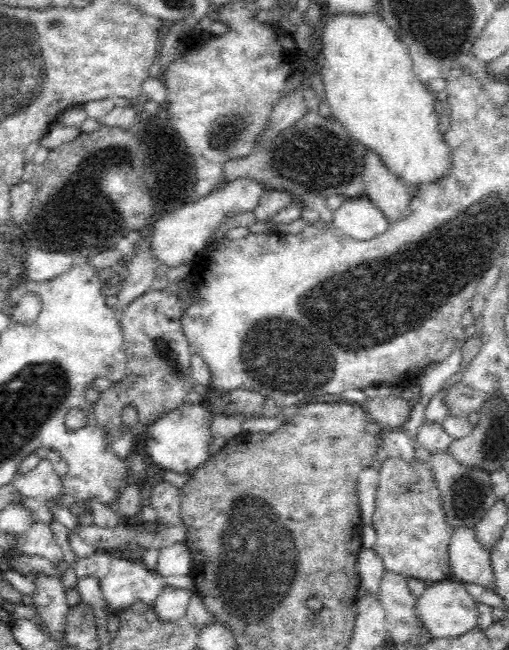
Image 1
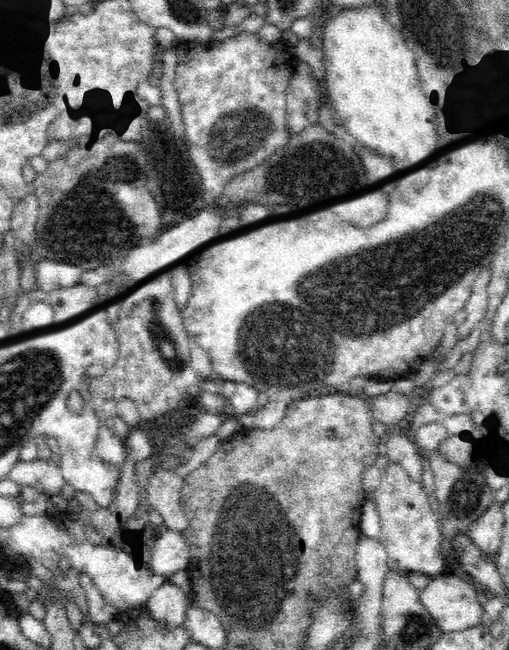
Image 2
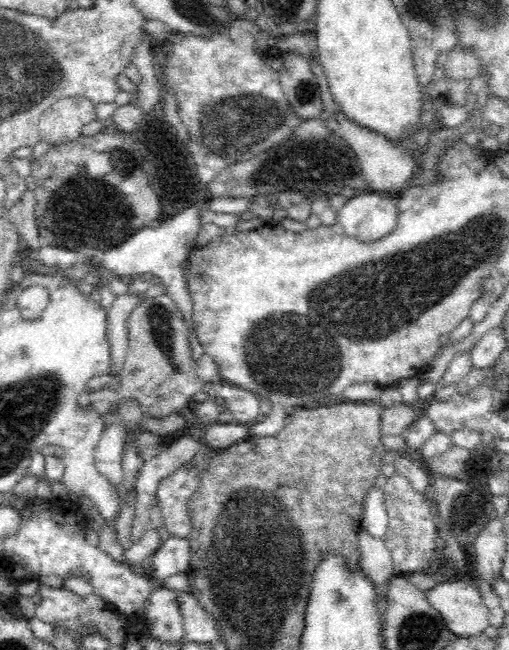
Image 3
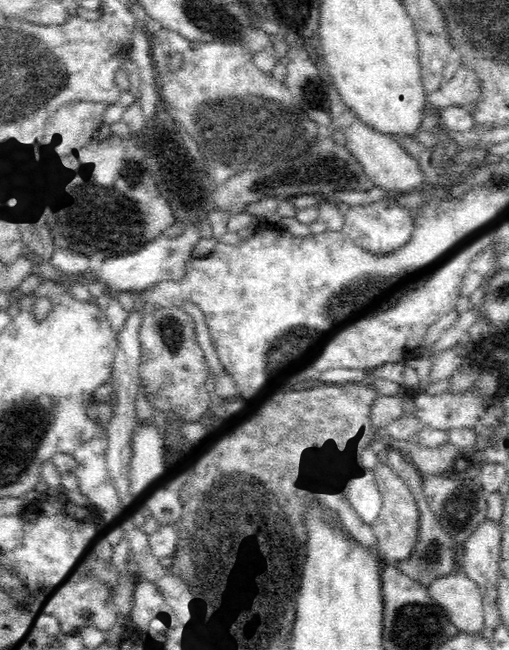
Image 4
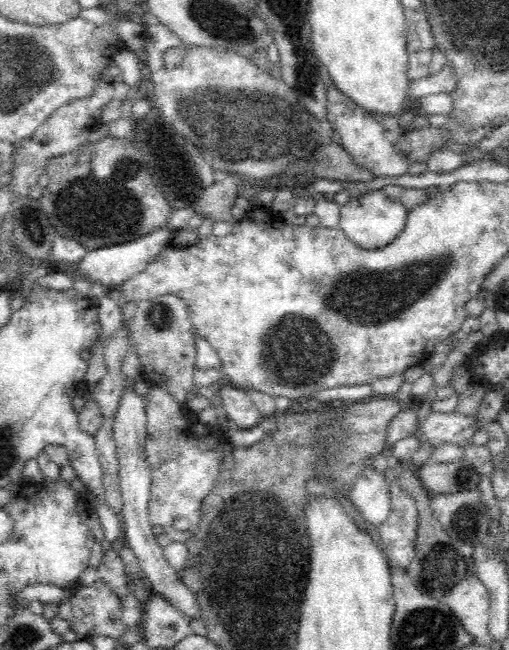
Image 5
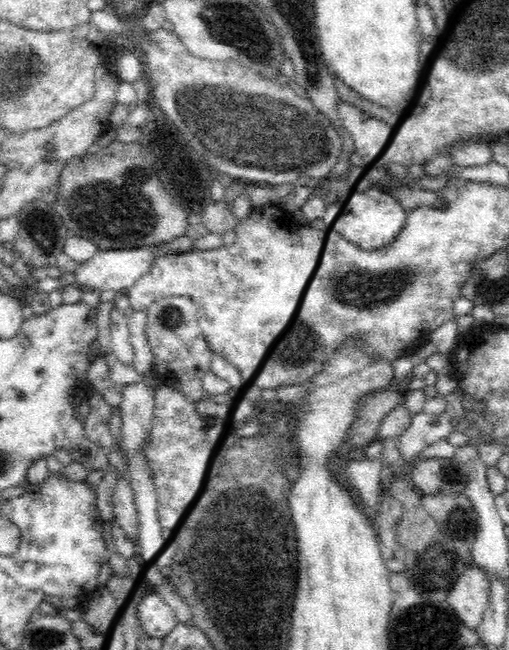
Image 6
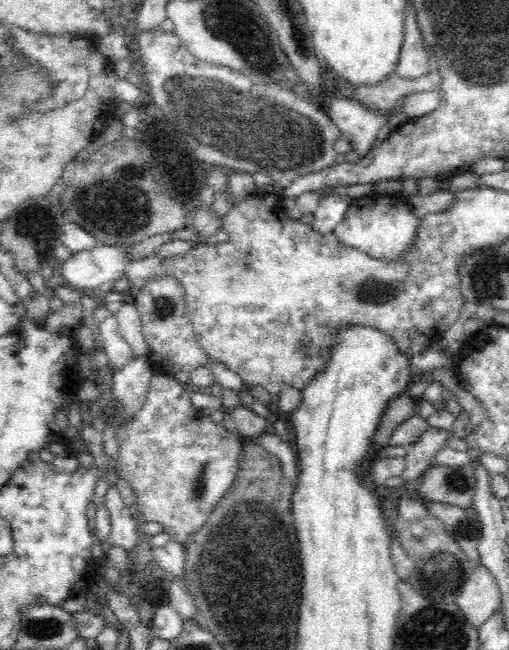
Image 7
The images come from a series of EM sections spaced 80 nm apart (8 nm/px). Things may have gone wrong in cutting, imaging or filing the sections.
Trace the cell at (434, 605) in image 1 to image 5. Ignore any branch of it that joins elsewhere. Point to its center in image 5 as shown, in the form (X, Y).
(470, 600)

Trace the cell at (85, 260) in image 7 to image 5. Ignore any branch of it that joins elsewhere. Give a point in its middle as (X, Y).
(111, 266)

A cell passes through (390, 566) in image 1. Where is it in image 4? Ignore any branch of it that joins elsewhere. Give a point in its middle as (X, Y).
(396, 530)

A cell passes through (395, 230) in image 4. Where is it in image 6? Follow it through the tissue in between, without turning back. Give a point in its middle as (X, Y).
(371, 220)

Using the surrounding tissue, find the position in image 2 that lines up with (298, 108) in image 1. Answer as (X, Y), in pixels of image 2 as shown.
(302, 118)

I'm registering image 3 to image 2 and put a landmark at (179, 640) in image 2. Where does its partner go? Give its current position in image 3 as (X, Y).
(181, 644)

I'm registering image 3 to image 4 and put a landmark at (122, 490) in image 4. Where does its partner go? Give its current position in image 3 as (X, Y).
(110, 477)

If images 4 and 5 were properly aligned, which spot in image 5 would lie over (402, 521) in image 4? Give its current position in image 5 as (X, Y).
(410, 529)

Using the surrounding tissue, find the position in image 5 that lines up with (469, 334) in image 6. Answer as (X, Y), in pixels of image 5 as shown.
(477, 339)

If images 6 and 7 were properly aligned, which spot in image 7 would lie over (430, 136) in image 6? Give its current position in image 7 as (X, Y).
(440, 142)

